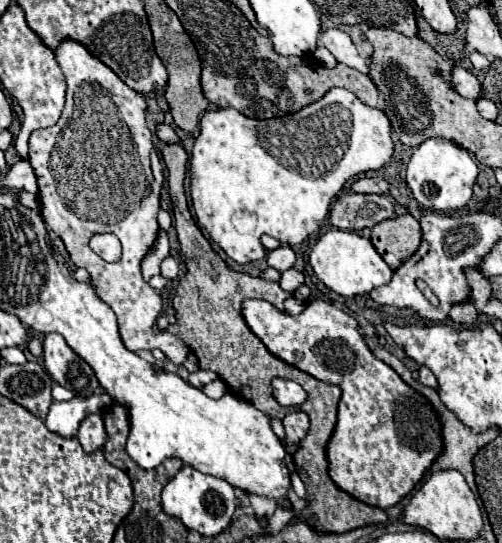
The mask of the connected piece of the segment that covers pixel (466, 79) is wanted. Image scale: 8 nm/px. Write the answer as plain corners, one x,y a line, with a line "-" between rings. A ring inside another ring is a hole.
457,66
451,68
447,82
463,98
475,100
477,96
481,96
481,82
469,70
465,70
465,68
457,68

